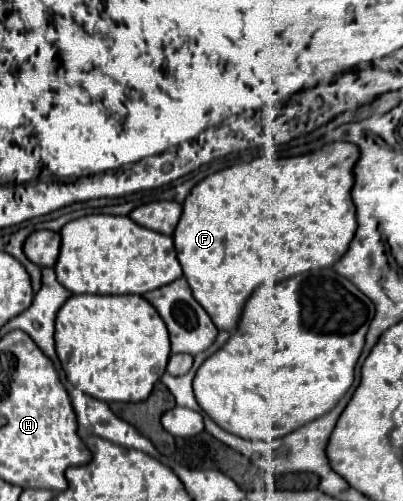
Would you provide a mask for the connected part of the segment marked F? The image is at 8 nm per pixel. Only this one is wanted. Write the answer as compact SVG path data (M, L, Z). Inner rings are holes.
M333 142L323 146L321 150L315 150L311 154L303 154L303 156L295 156L295 158L269 158L269 156L261 156L255 158L247 164L235 164L227 170L215 172L211 176L207 176L205 180L201 180L191 194L185 198L183 202L183 214L181 220L175 228L173 234L173 242L175 242L175 250L177 250L177 260L183 268L183 276L187 278L195 300L207 310L207 314L211 316L211 320L215 322L215 326L219 330L227 330L233 332L237 328L237 322L241 318L243 312L243 304L247 302L247 298L251 296L251 292L255 288L259 288L259 284L279 284L291 276L297 276L299 272L307 272L307 270L317 270L317 268L331 268L349 248L355 230L357 230L357 220L355 220L355 204L351 200L351 188L355 182L355 174L353 168L359 162L359 148L351 142Z

